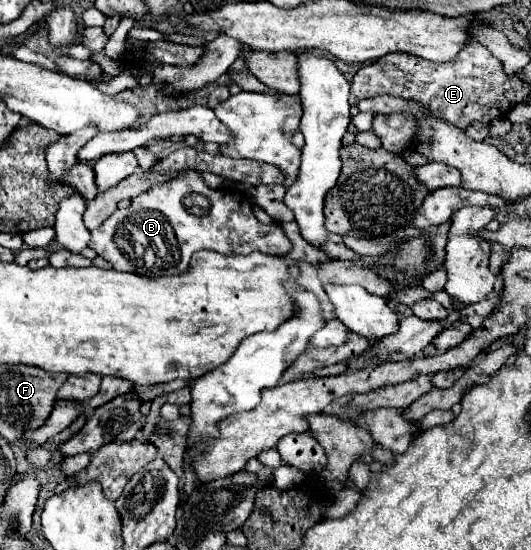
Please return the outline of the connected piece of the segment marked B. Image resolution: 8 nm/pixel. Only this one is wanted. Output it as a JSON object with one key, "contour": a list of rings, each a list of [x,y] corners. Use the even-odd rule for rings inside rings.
{"contour":[[[195,170],[177,174],[169,184],[157,184],[157,188],[149,188],[149,192],[135,196],[129,208],[115,210],[91,232],[87,246],[115,270],[143,276],[181,274],[189,266],[189,256],[205,248],[219,254],[251,254],[261,250],[277,256],[291,250],[291,242],[281,224],[259,222],[243,192],[211,190]]]}

